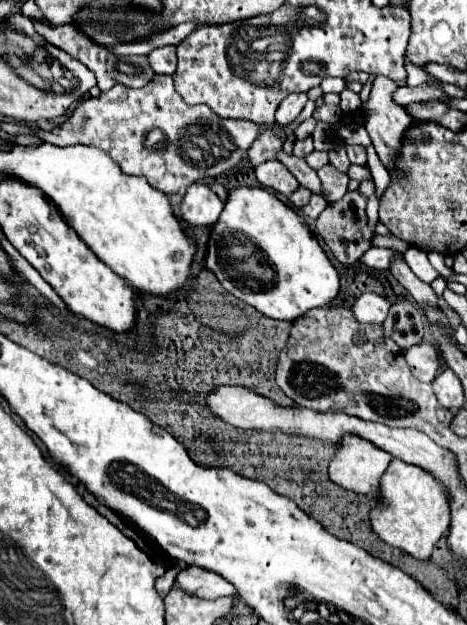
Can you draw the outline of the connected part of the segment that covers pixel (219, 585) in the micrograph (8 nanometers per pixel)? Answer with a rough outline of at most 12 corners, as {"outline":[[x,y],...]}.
{"outline":[[187,566],[177,584],[199,598],[237,598],[223,576]]}

